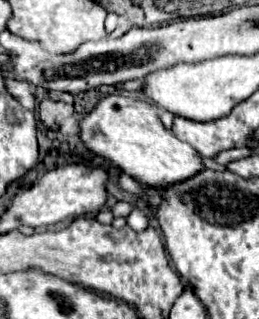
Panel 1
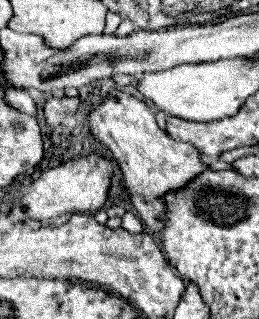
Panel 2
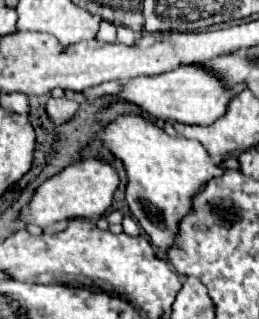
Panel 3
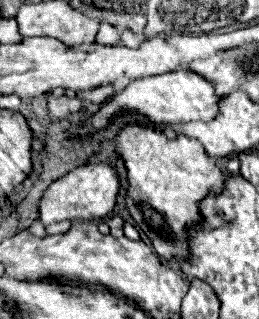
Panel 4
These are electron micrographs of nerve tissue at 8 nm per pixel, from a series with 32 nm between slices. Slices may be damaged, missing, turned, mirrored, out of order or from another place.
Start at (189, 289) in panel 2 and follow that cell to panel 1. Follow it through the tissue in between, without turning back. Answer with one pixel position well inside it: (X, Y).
(188, 316)

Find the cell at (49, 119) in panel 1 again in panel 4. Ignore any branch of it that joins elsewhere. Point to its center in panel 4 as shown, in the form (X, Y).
(61, 109)

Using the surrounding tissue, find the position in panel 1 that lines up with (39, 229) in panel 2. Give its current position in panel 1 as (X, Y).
(34, 236)

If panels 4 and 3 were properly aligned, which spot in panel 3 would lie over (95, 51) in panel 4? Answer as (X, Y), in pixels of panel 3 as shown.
(93, 51)

